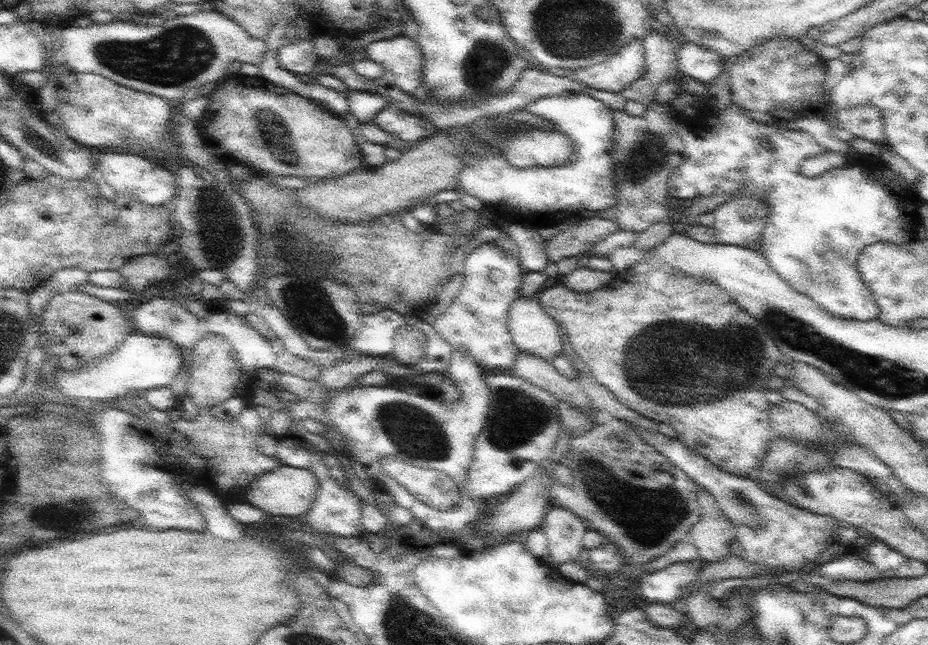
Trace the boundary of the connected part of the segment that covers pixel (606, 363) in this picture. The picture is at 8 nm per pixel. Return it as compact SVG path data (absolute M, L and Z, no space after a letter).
M650 256L625 270L624 274L615 274L612 282L607 284L606 287L599 288L598 291L590 293L574 292L560 278L560 282L554 284L553 287L543 288L538 297L544 312L553 316L554 321L559 322L561 329L566 329L566 332L568 332L571 346L573 346L576 355L582 359L582 363L586 364L595 379L594 382L611 390L624 406L639 412L656 424L662 424L662 422L670 424L676 430L677 440L682 441L690 450L696 451L712 464L734 476L746 477L753 469L761 467L763 456L767 453L767 448L770 445L770 436L773 434L770 420L771 404L765 395L766 382L773 376L774 367L784 360L784 355L768 335L761 322L742 310L740 305L734 301L734 298L730 298L730 295L726 291L722 291L722 288L713 280L710 280L707 276L699 278L699 276L680 272L672 268L667 262L654 262Z

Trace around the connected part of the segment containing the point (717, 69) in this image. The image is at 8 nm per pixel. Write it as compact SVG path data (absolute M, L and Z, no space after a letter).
M685 41L677 48L679 70L703 83L709 83L724 72L724 58L718 51Z

